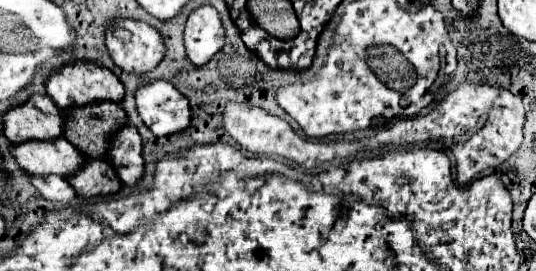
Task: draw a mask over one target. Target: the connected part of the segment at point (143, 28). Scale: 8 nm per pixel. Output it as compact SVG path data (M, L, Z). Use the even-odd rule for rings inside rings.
M118 18L106 28L106 48L116 62L126 72L138 76L154 70L164 58L164 40L162 36L146 22L132 18ZM122 28L130 34L130 40L120 40L116 30Z

